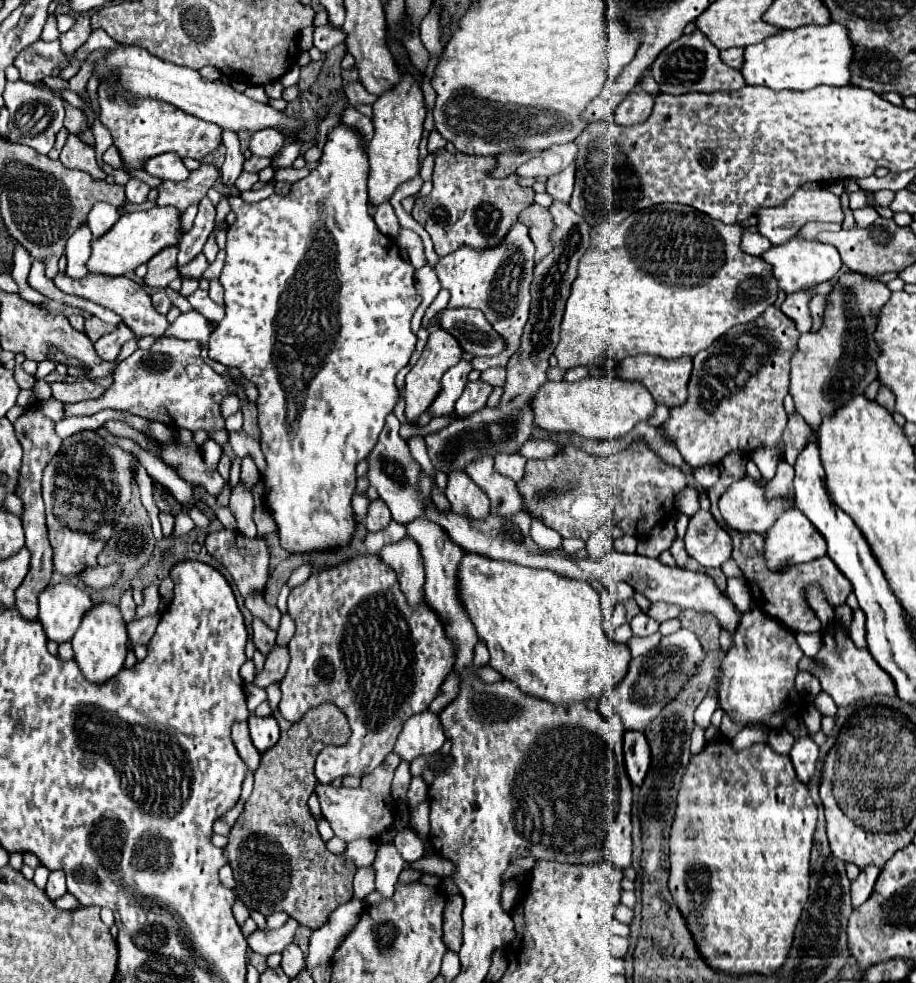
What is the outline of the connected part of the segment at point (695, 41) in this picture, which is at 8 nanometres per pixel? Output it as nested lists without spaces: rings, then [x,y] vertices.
[[[694,30],[690,36],[682,36],[674,40],[660,56],[652,62],[650,72],[660,86],[662,94],[688,94],[688,92],[720,92],[720,90],[738,90],[742,88],[742,74],[738,70],[726,68],[720,60],[718,48],[702,36],[702,32]]]

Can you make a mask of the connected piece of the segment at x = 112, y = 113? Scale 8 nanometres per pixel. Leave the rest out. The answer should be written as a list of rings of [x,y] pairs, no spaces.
[[[100,80],[98,84],[98,106],[100,106],[100,122],[112,132],[114,146],[120,152],[126,170],[142,170],[148,158],[154,158],[164,152],[174,152],[182,158],[204,160],[214,148],[222,144],[222,128],[218,124],[210,124],[198,120],[196,116],[188,116],[178,112],[178,108],[170,104],[162,104],[160,100],[134,100],[126,102],[114,88],[110,80]]]

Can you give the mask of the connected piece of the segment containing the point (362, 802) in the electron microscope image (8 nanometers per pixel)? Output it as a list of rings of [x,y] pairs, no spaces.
[[[390,752],[386,756],[386,760],[372,774],[362,778],[362,788],[344,788],[342,786],[338,790],[334,786],[316,784],[314,792],[318,794],[322,814],[330,822],[330,828],[334,830],[334,834],[338,838],[342,838],[346,842],[352,842],[358,838],[376,840],[388,828],[392,828],[392,824],[396,820],[396,806],[394,806],[394,800],[390,796],[390,784],[392,784],[394,770],[398,768],[398,764],[400,764],[398,756],[394,756],[394,752]]]

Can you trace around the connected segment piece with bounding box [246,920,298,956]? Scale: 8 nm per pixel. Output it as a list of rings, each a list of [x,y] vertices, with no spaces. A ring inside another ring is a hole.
[[[288,920],[286,926],[282,926],[278,930],[256,930],[246,938],[248,948],[256,954],[262,954],[262,956],[282,952],[294,940],[296,928],[298,928],[298,922]]]

